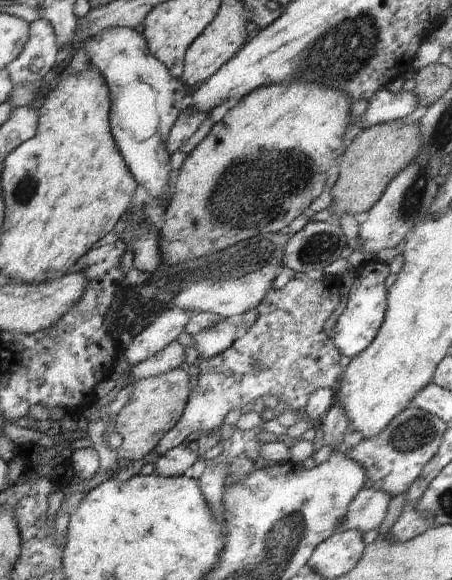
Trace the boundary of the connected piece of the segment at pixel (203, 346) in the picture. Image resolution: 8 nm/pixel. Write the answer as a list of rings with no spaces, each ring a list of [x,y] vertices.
[[[220,321],[218,325],[194,335],[193,348],[198,351],[200,360],[211,359],[230,349],[241,336],[239,332],[228,321]]]

